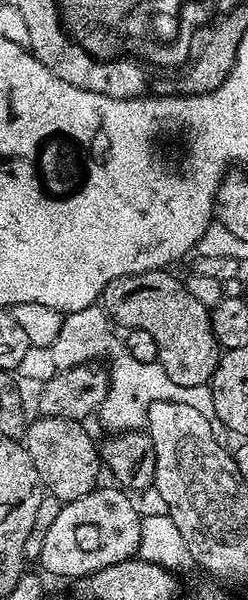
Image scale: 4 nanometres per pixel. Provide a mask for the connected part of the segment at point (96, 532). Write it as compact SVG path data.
M97 488L78 500L61 505L58 517L42 540L38 565L45 575L79 580L102 568L110 568L110 564L137 557L142 514L136 511L135 504L128 499L131 497L123 489L115 489Z

